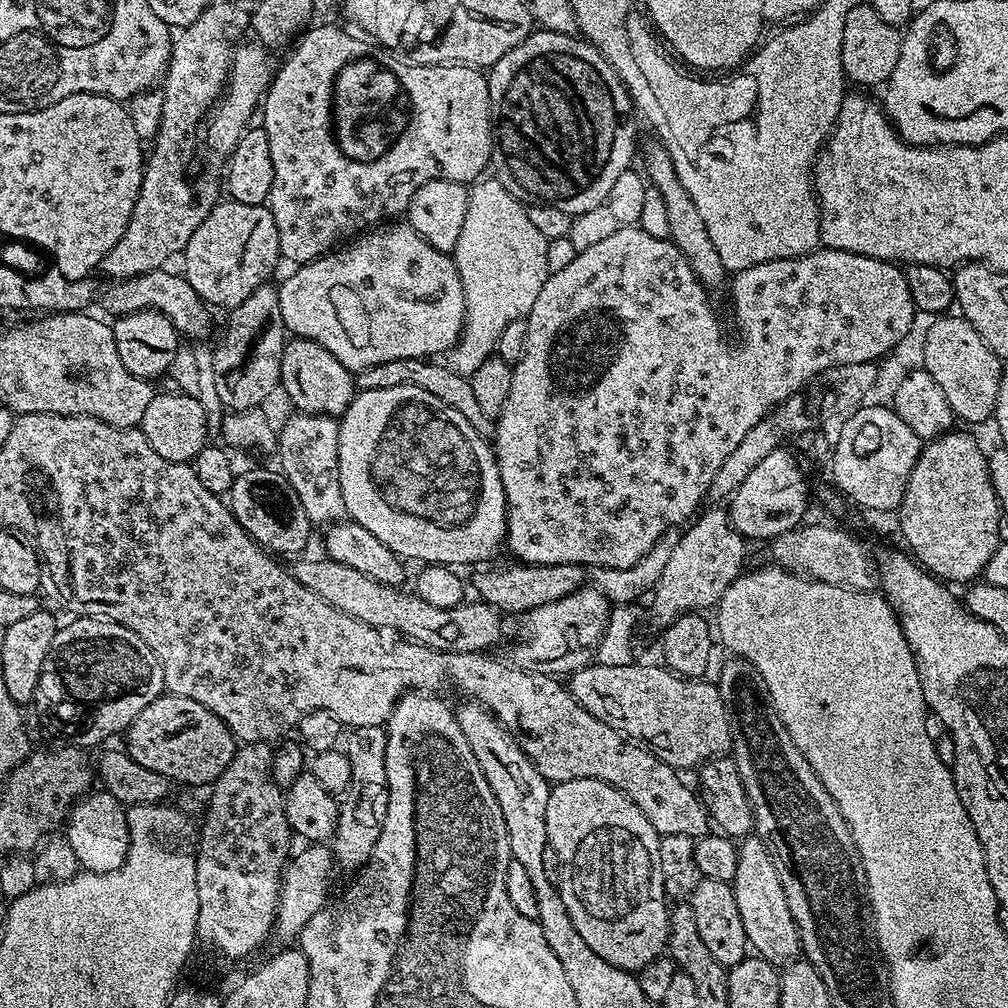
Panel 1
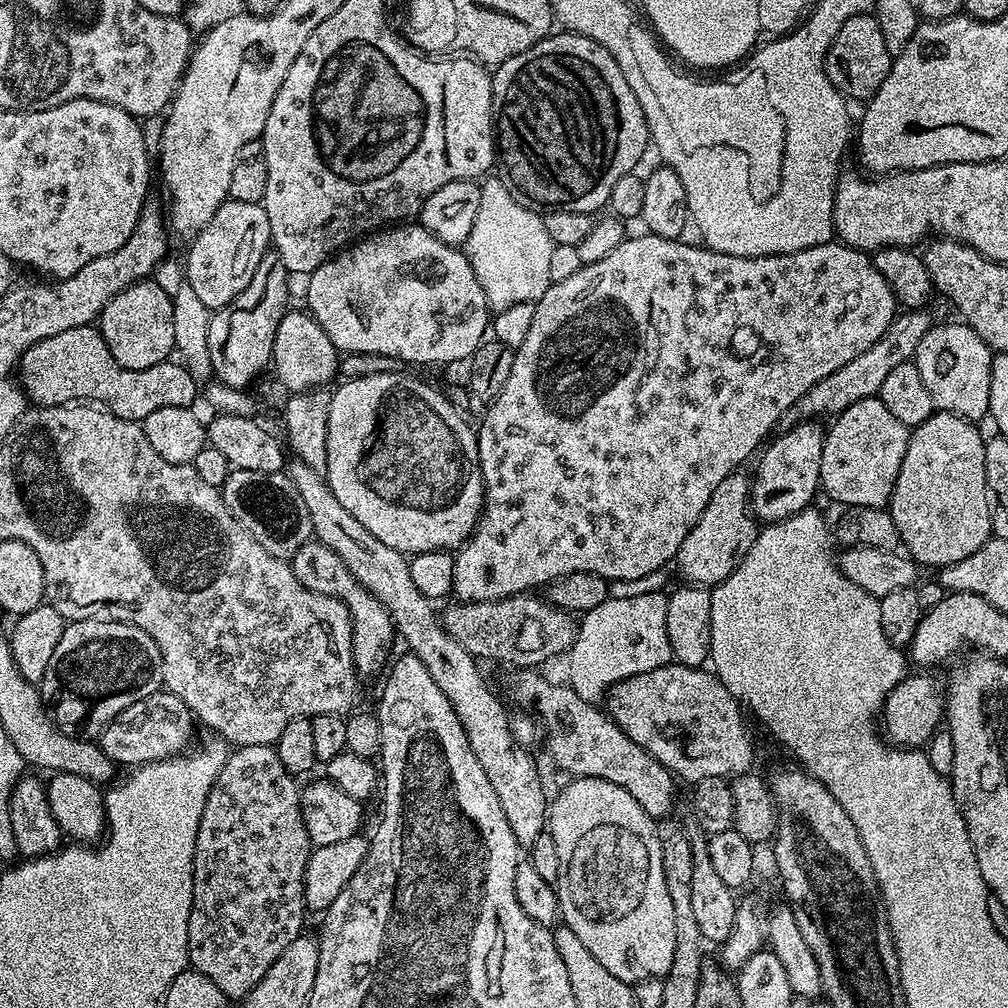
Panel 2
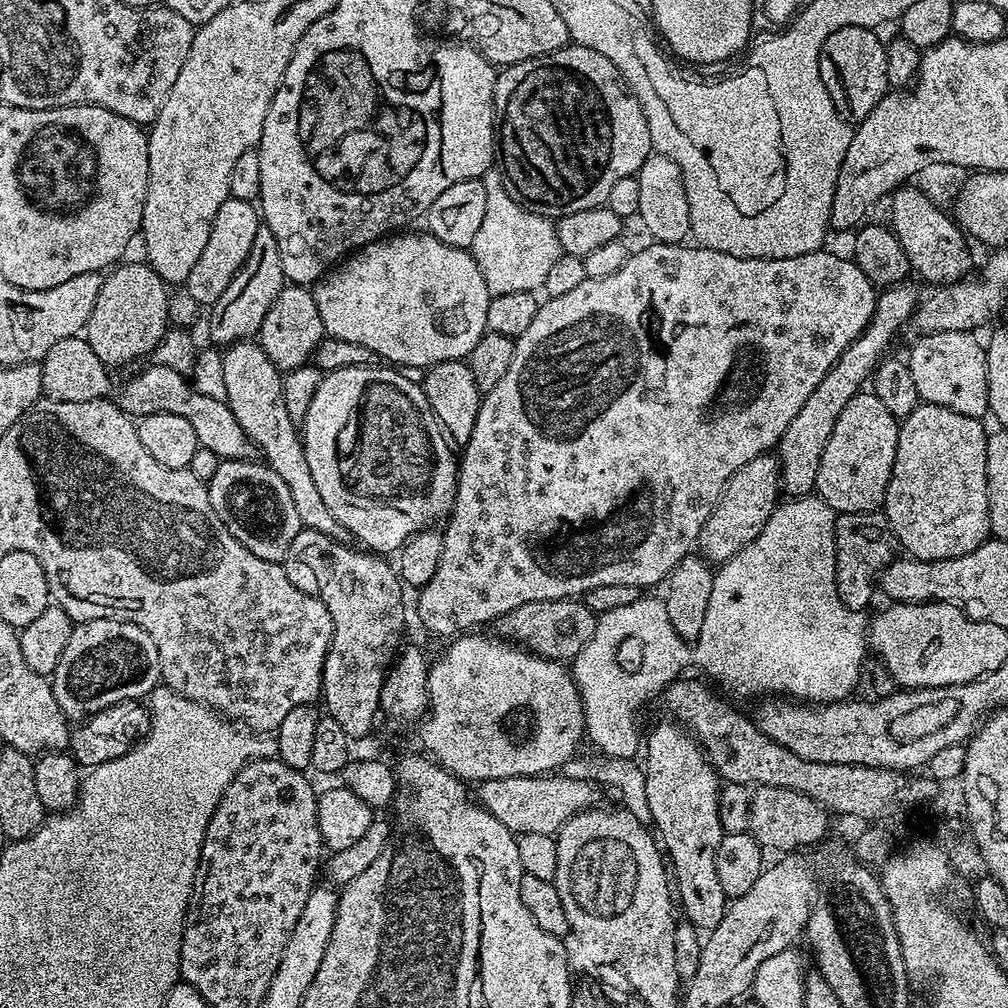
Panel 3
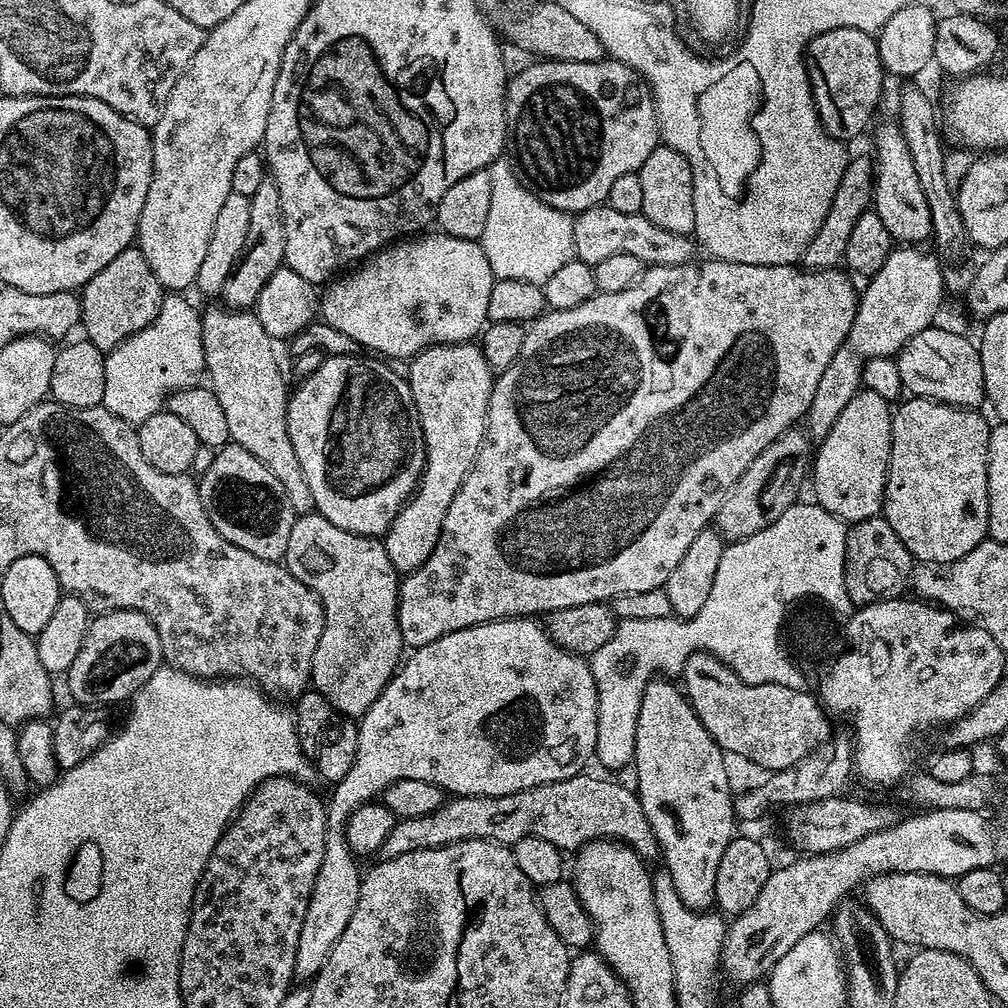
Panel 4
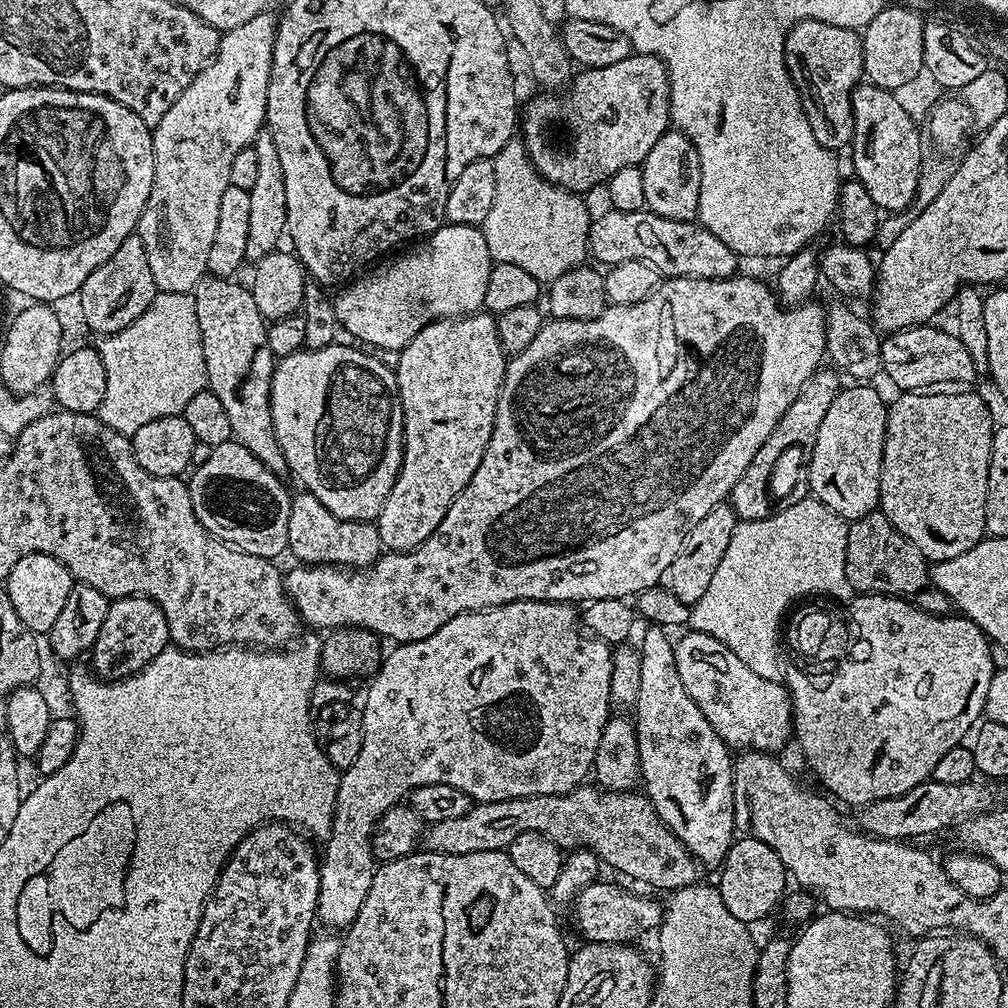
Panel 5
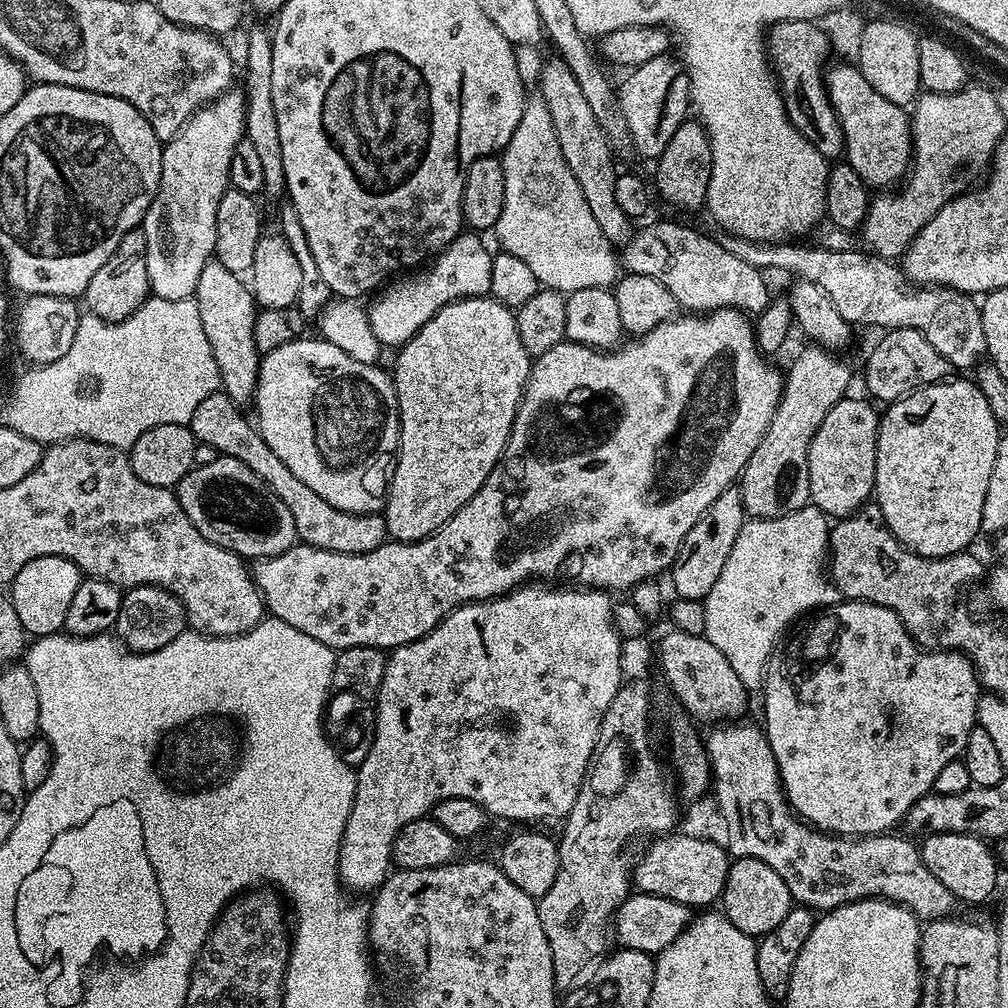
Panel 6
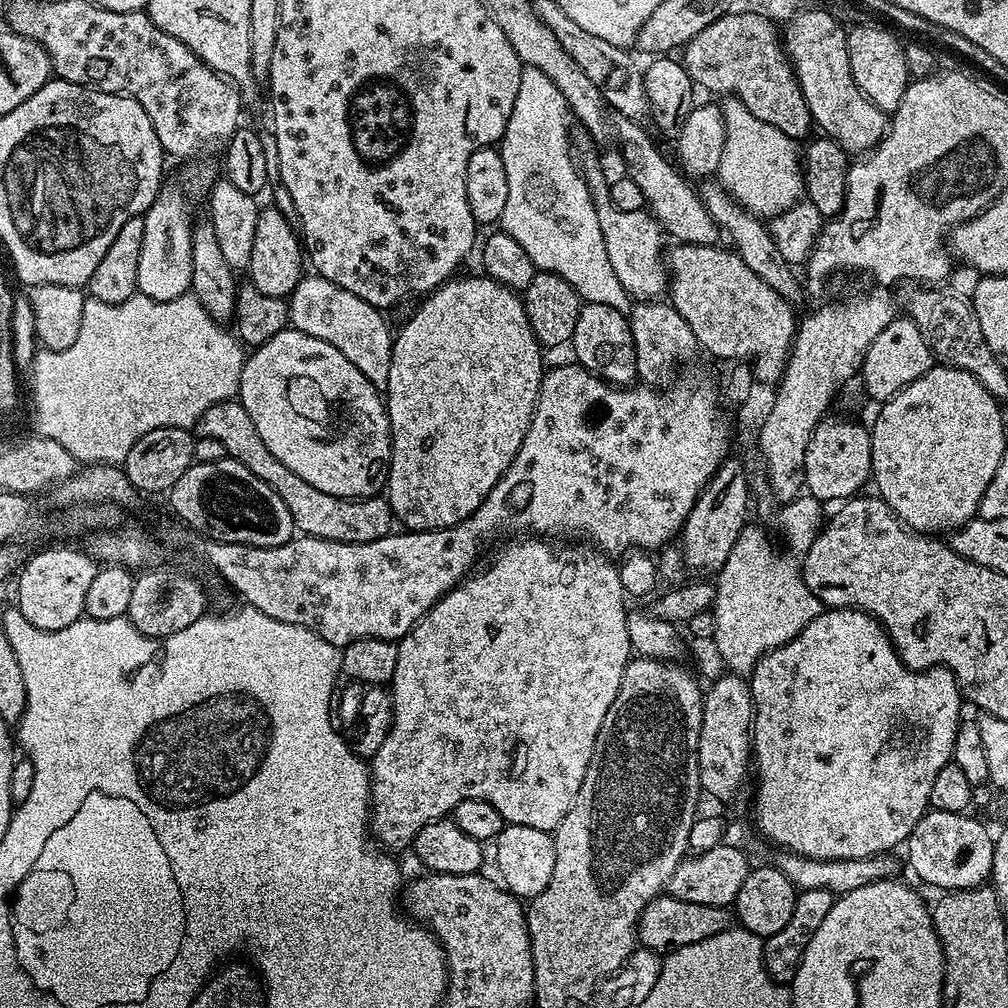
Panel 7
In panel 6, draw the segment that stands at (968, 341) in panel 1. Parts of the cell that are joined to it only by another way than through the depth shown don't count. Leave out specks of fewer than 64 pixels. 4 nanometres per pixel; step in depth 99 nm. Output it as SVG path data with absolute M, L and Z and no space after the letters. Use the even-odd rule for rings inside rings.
M894 328L883 333L884 336L872 348L868 361L864 364L864 384L869 397L877 396L883 402L891 402L924 388L928 384L939 384L950 376L950 366L918 330Z

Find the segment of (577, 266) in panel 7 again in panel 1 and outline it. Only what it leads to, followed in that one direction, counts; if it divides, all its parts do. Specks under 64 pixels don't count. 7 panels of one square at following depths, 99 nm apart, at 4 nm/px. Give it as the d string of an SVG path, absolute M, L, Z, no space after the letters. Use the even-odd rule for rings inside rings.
M481 178L468 188L466 222L462 222L462 234L458 234L454 253L468 314L464 318L460 340L450 350L450 367L454 371L471 378L474 370L478 370L478 366L482 366L482 362L495 353L498 337L501 336L502 330L506 330L506 325L527 317L538 298L538 290L542 290L546 278L550 275L546 266L547 245L548 241L542 234L538 234L538 229L530 222L527 207L513 196L511 190L502 186L499 180Z

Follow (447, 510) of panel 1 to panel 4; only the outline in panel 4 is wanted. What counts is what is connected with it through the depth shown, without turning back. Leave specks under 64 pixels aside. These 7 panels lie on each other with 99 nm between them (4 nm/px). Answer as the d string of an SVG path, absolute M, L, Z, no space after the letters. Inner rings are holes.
M329 356L318 367L318 370L301 379L288 398L288 433L290 442L294 442L294 454L298 454L298 462L302 462L302 474L306 474L306 482L310 486L315 511L317 513L320 511L324 520L334 522L334 526L342 526L342 530L350 530L359 536L380 538L388 531L393 518L399 514L400 509L417 491L420 476L424 473L424 431L422 422L418 418L418 410L414 406L414 394L410 390L407 379L401 373L399 376L394 369L387 368L384 365L387 363L383 359L364 359L360 356Z

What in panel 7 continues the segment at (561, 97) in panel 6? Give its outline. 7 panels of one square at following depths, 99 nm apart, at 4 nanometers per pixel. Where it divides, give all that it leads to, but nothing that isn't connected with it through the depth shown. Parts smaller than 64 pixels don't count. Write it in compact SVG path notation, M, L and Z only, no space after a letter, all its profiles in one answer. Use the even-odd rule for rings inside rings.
M584 138L580 148L578 144L578 164L582 169L584 181L588 184L594 210L598 214L598 226L602 229L602 242L606 242L606 254L614 270L614 278L618 278L618 282L622 282L622 286L628 291L629 297L637 301L663 297L670 284L670 272L666 267L664 252L666 233L651 212L618 210L618 206L614 206L608 189L610 176L604 173L604 168L592 147L593 141L588 138Z

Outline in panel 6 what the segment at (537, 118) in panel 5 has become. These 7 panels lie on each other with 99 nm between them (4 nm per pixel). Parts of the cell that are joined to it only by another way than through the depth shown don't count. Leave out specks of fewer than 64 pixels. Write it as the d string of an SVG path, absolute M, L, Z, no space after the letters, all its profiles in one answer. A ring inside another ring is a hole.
M665 54L650 58L650 62L642 62L642 66L631 69L625 76L628 77L618 84L618 111L622 124L637 154L652 162L660 157L662 150L666 150L670 138L674 138L674 130L678 130L678 126L689 119L688 74L681 61L679 64L672 54Z

